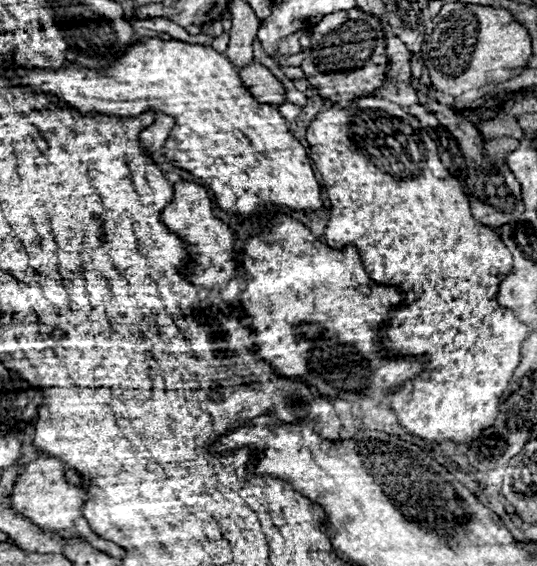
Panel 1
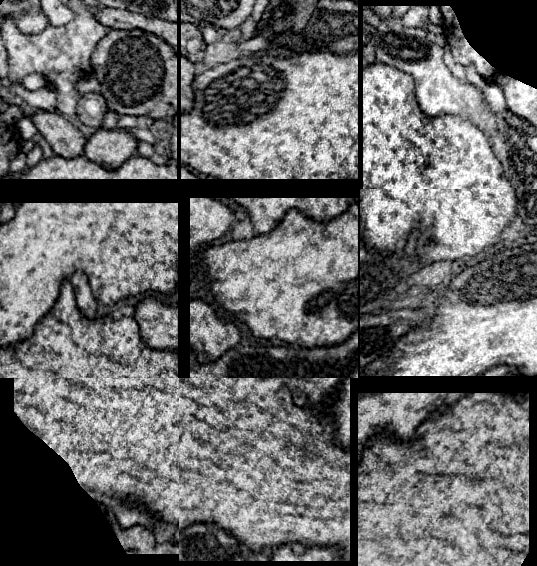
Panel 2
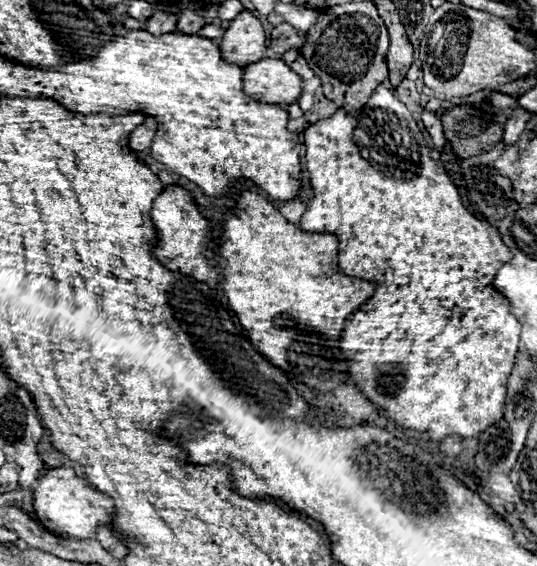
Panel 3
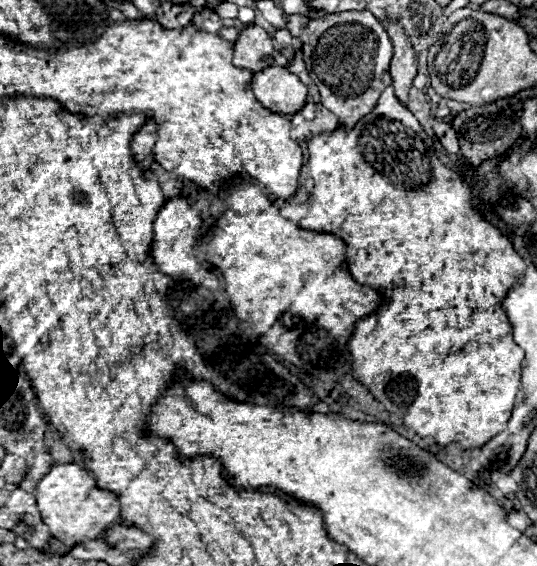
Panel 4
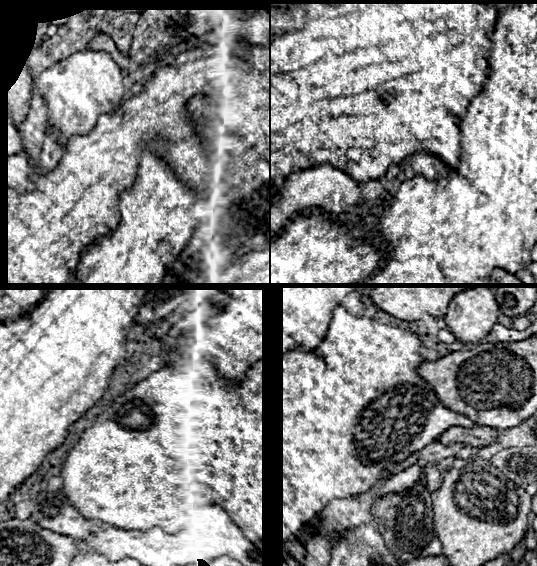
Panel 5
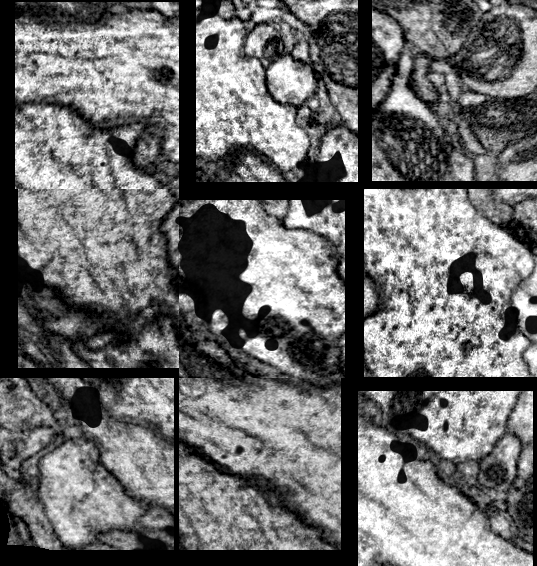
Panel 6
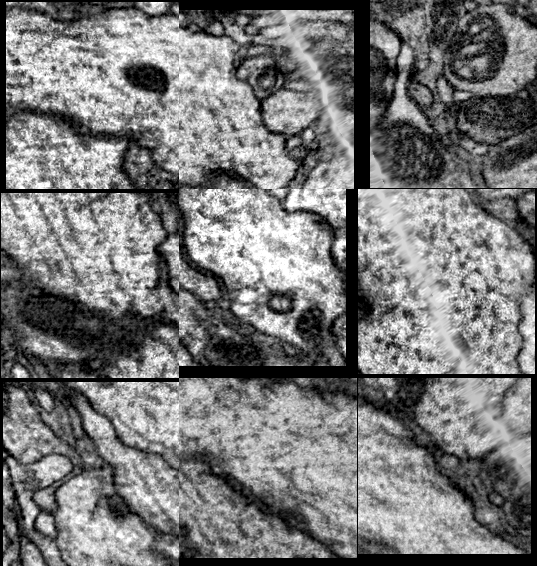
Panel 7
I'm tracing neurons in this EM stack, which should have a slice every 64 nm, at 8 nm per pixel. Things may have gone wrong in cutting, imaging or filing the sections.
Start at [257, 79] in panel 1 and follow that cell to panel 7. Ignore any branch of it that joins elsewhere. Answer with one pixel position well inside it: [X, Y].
[291, 113]

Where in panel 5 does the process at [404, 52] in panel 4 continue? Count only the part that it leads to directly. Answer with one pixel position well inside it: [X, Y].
[485, 435]

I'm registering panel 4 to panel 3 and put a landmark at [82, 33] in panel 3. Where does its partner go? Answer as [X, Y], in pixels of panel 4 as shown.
[85, 23]

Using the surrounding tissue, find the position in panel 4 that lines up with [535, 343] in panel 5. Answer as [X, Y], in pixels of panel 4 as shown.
[304, 27]

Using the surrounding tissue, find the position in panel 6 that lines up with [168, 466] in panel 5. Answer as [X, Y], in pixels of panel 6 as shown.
[461, 354]

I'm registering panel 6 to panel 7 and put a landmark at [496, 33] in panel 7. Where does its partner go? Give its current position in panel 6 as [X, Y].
[517, 37]

